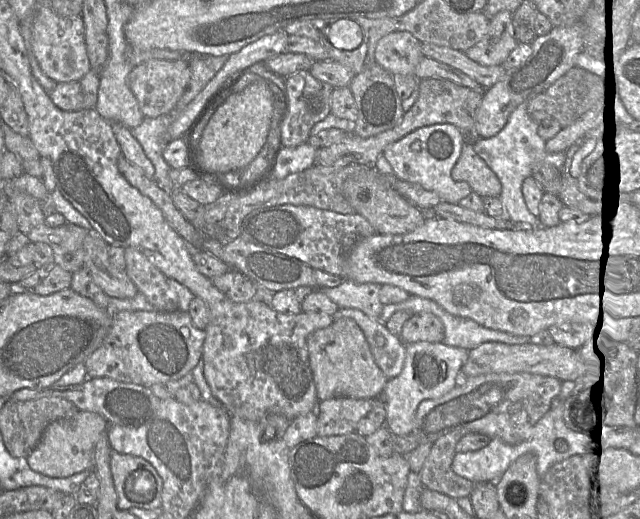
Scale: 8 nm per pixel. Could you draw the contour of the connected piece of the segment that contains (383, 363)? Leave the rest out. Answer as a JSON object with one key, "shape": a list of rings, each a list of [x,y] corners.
{"shape":[[[339,308],[332,316],[333,322],[340,318],[351,318],[358,324],[377,366],[388,379],[401,373],[406,357],[406,344],[400,337],[391,334],[380,320],[372,319],[354,308]]]}

